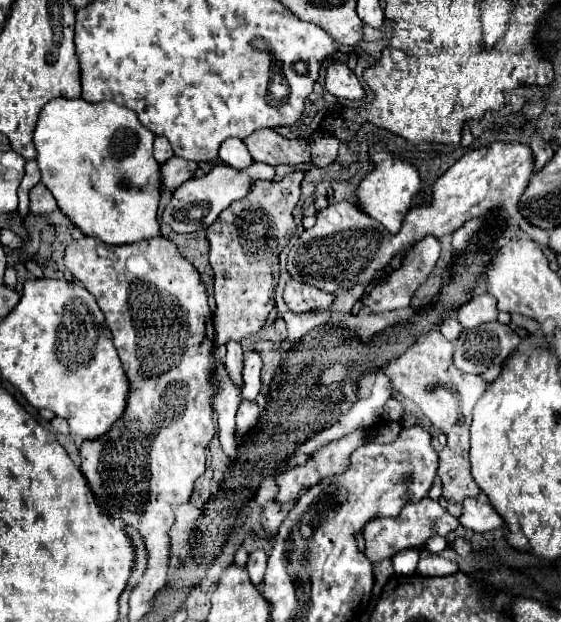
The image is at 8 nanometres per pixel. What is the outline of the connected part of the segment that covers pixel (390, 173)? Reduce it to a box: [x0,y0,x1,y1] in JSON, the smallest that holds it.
[352,141,420,233]

